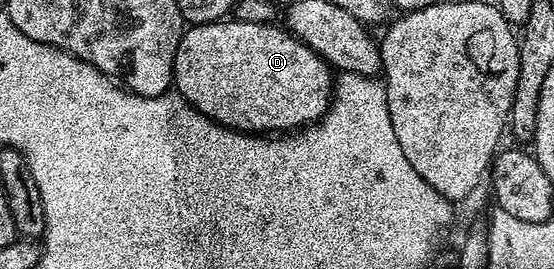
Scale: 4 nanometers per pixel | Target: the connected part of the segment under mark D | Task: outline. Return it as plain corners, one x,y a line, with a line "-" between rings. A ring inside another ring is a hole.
226,18
213,24
194,24
182,31
179,50
175,50
173,84
176,91
195,110
237,132
289,134
317,123
333,99
334,83
335,76
329,65
276,23
258,26
255,22

